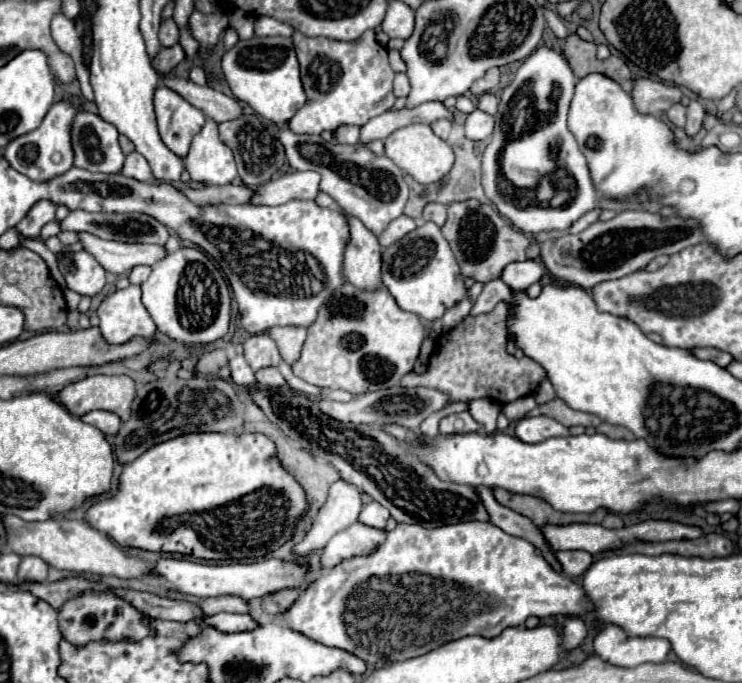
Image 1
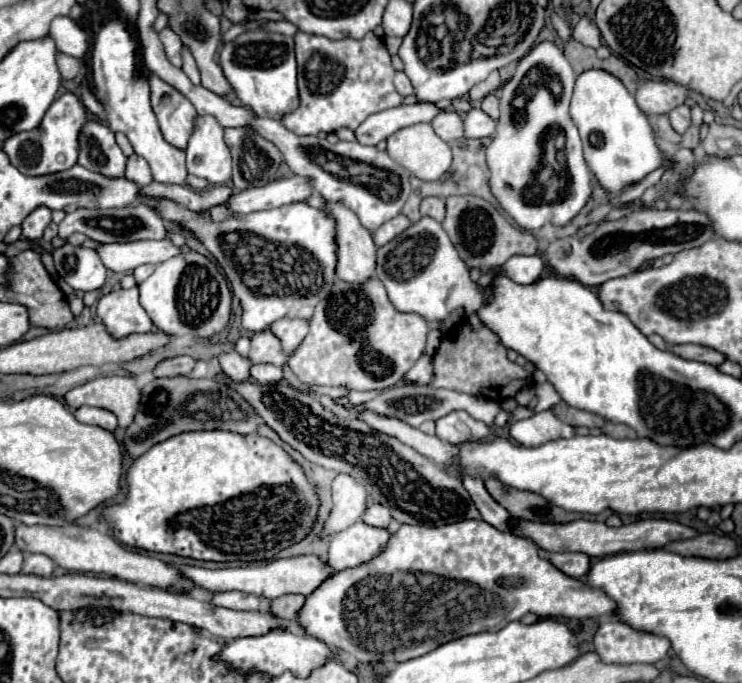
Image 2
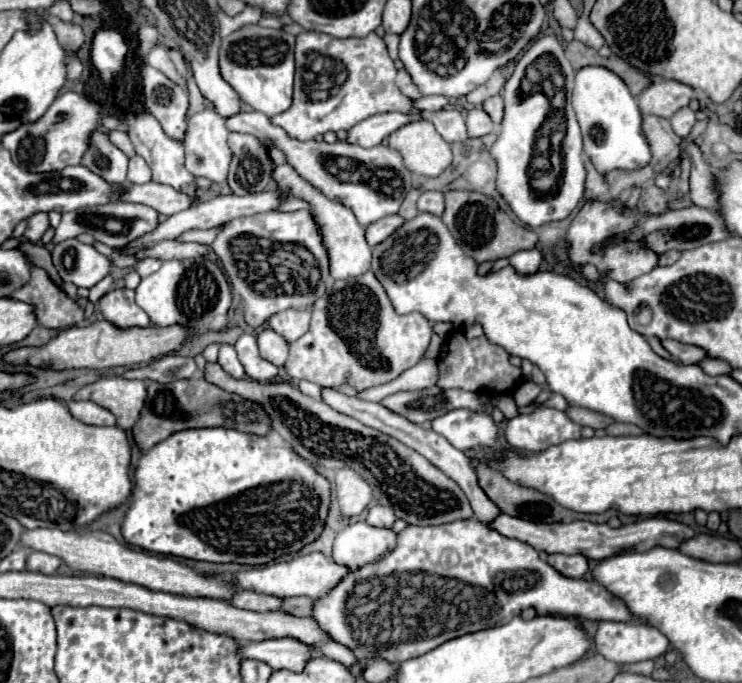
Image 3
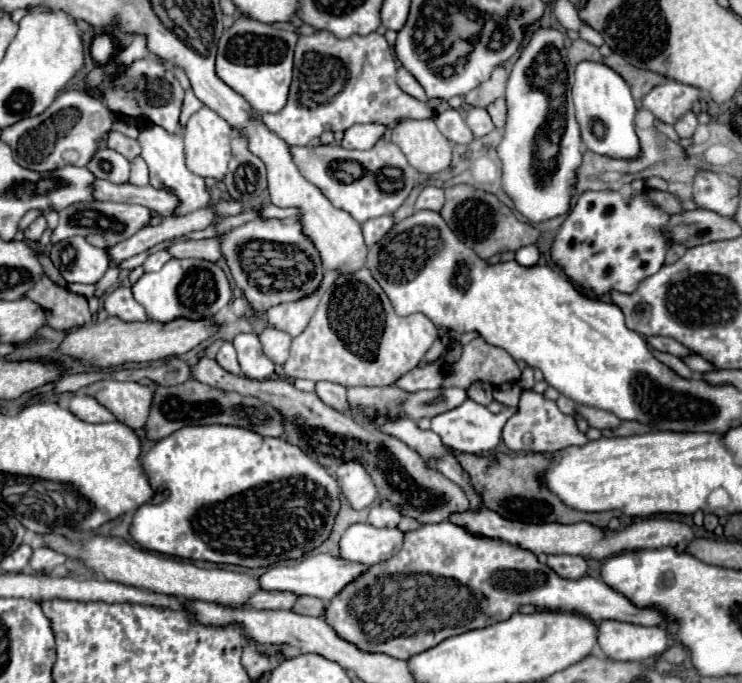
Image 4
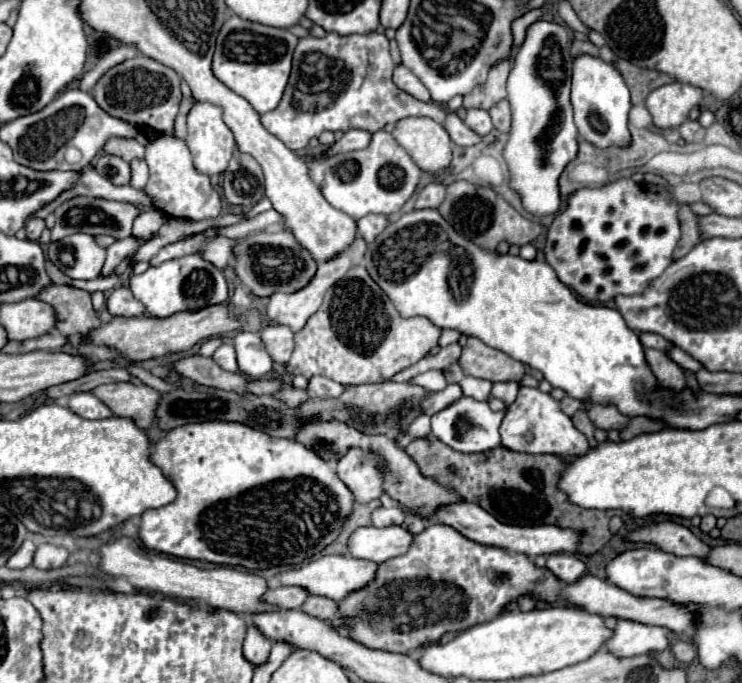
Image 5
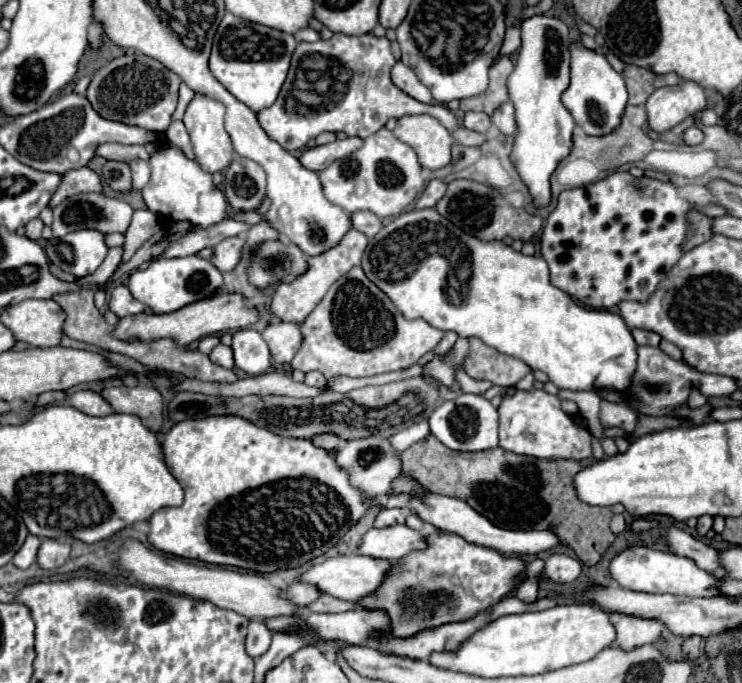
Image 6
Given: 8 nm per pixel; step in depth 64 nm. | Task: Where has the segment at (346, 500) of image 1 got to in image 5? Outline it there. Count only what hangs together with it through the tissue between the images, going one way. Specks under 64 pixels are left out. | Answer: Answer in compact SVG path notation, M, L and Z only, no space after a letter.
M350 448L336 464L342 482L354 492L356 502L366 504L384 494L384 472L388 464L376 450Z

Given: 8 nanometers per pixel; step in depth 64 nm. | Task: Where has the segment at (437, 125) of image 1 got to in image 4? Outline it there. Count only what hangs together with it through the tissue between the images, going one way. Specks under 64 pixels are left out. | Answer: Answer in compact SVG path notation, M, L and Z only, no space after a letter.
M452 108L440 110L436 116L436 124L440 132L454 144L470 144L474 140L472 130L466 126L466 122L460 118L460 114Z

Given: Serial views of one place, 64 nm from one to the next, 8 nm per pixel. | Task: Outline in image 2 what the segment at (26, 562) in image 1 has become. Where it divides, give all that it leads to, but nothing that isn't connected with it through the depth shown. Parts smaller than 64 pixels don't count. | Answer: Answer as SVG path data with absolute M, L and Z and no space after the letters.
M26 554L24 556L24 566L22 566L24 574L52 576L54 568L56 568L56 564L52 564L52 560L48 560L48 556L40 556L40 554Z

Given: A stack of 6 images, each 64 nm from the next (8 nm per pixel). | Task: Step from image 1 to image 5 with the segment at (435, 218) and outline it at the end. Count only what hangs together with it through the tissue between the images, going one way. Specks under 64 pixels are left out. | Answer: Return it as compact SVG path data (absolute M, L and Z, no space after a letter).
M430 182L416 200L416 208L438 208L444 200L446 194L446 186L440 182Z

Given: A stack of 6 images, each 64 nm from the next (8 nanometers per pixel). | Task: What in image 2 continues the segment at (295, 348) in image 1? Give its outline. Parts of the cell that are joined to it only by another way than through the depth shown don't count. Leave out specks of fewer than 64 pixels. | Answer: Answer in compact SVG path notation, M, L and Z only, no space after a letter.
M296 318L276 320L270 326L270 330L280 338L284 352L292 354L292 350L302 342L302 338L308 332L308 320L296 320Z

